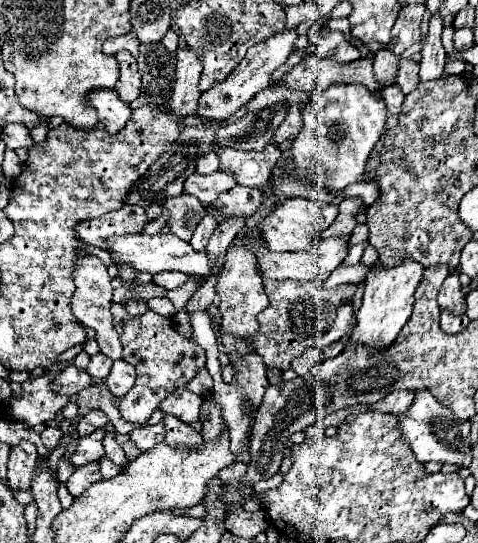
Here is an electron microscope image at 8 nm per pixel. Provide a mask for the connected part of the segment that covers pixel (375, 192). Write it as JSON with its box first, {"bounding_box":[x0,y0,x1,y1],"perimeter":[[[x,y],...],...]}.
{"bounding_box":[343,180,379,206],"perimeter":[[[375,180],[369,182],[357,182],[355,186],[349,186],[347,190],[343,190],[343,194],[347,196],[357,196],[361,198],[367,206],[371,206],[375,202],[375,198],[379,198],[379,184]]]}

